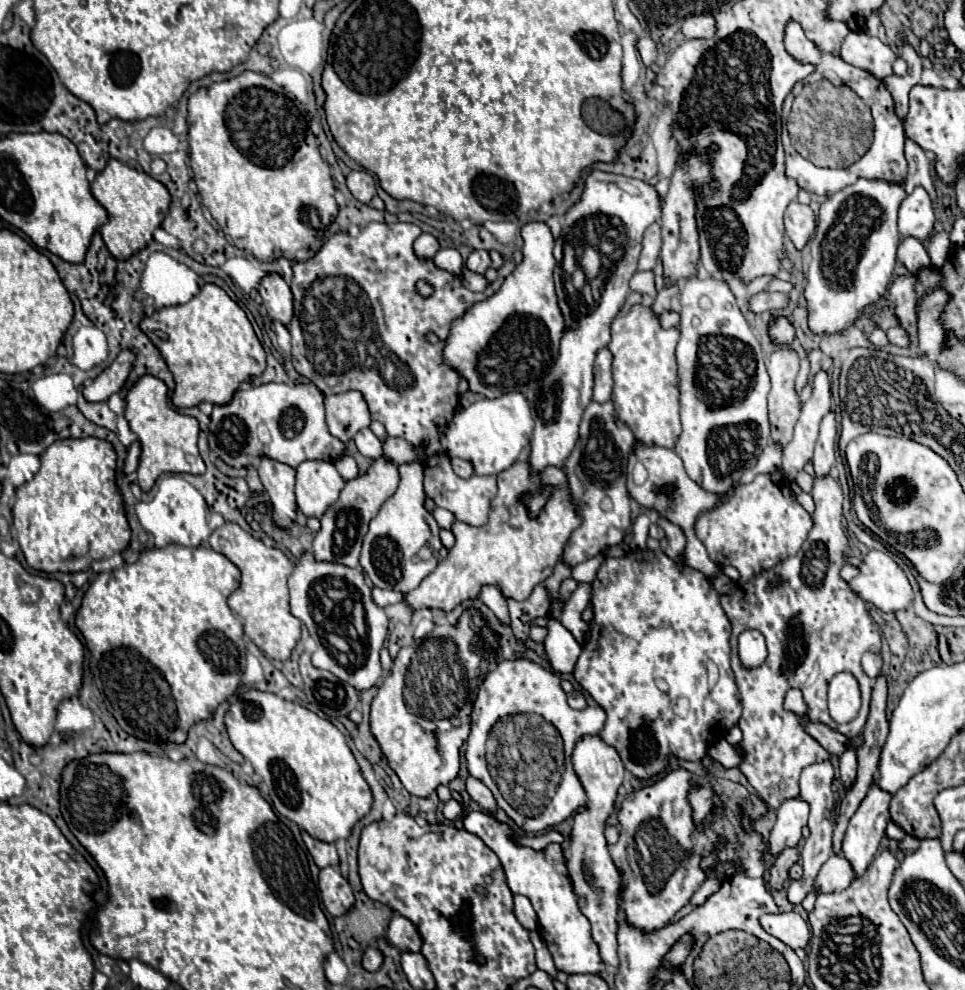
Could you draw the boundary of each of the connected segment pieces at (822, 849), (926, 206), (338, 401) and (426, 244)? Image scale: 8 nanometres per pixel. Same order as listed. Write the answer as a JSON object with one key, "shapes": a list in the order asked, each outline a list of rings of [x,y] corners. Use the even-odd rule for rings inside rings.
{"shapes":[[[[826,760],[822,764],[812,764],[808,768],[802,770],[800,774],[800,796],[802,800],[806,800],[810,804],[810,820],[808,820],[808,828],[810,828],[810,836],[806,838],[806,844],[802,848],[802,868],[804,874],[800,880],[792,880],[788,886],[788,900],[790,904],[800,904],[810,890],[814,888],[814,880],[816,874],[820,872],[820,866],[834,854],[832,850],[832,810],[834,810],[834,794],[832,794],[832,778],[834,778],[834,768],[832,764]]],[[[916,188],[900,204],[898,230],[902,236],[912,236],[916,240],[928,240],[934,226],[934,210],[930,196],[924,188]]],[[[342,392],[326,396],[326,424],[332,436],[350,442],[354,434],[370,426],[370,412],[360,392]]],[[[420,234],[414,242],[414,254],[420,258],[420,260],[426,260],[426,258],[434,258],[434,254],[438,252],[438,242],[432,234]]]]}

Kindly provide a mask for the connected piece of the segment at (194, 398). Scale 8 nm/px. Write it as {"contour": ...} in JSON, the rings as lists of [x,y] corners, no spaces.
{"contour":[[[204,284],[200,294],[196,294],[190,302],[186,302],[182,306],[168,306],[168,308],[162,308],[160,312],[154,312],[150,316],[150,320],[142,320],[140,328],[146,334],[150,334],[154,330],[162,330],[168,334],[168,340],[160,340],[158,336],[148,336],[148,338],[160,348],[170,372],[174,374],[176,390],[174,390],[172,402],[178,408],[198,406],[200,402],[224,406],[232,400],[234,392],[238,390],[238,386],[242,382],[250,380],[252,376],[260,376],[266,368],[266,352],[264,352],[260,340],[256,338],[246,312],[216,284]]]}

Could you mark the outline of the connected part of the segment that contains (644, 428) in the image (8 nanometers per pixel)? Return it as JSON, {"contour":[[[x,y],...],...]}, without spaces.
{"contour":[[[648,302],[634,306],[628,314],[614,318],[612,340],[608,344],[614,354],[614,406],[618,418],[630,426],[642,444],[658,444],[674,448],[674,432],[678,432],[678,374],[674,350],[680,330],[664,330],[650,312]]]}

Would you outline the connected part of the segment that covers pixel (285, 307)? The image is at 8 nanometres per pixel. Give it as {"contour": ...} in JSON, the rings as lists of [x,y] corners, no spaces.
{"contour":[[[270,274],[260,282],[258,292],[262,296],[264,308],[268,310],[268,316],[288,326],[288,322],[292,320],[292,302],[294,302],[290,286],[278,274]]]}

